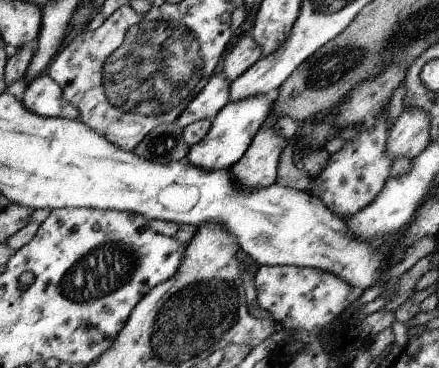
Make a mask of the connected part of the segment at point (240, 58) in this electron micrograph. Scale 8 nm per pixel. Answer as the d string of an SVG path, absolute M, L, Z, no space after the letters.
M243 36L225 55L221 75L230 82L235 81L261 57L262 51L257 42L252 37Z

